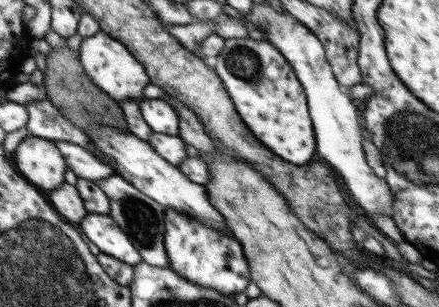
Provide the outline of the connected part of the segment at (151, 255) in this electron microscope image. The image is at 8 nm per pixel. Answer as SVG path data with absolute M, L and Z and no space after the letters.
M115 173L111 177L96 182L107 194L110 201L109 215L115 223L130 237L132 244L140 251L142 261L154 266L167 268L169 258L164 248L165 210L162 205L143 195L132 183Z

